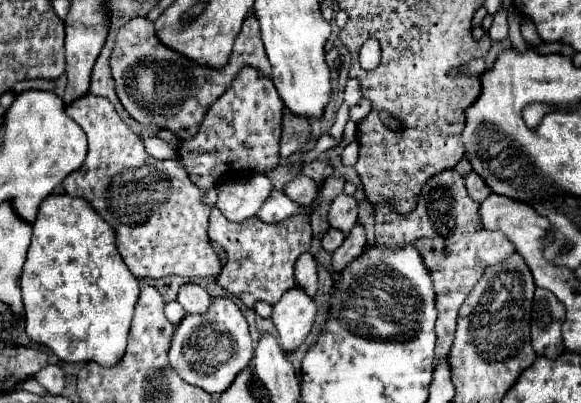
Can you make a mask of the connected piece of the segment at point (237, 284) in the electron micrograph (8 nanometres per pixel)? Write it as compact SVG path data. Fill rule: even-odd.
M328 164L324 170L322 181L318 183L318 195L314 199L314 203L300 207L292 217L280 221L280 223L262 223L256 217L250 217L248 221L242 223L232 223L228 221L216 207L210 213L210 227L208 227L208 237L216 243L220 243L226 253L228 253L228 263L222 267L216 283L226 289L228 293L236 295L238 299L242 299L242 303L248 309L254 309L254 305L258 301L266 301L270 305L274 305L276 301L280 301L280 297L296 287L296 279L294 279L294 263L296 259L308 251L310 243L312 243L312 227L310 227L310 215L316 207L316 201L322 193L322 185L324 181L333 172L333 165Z

